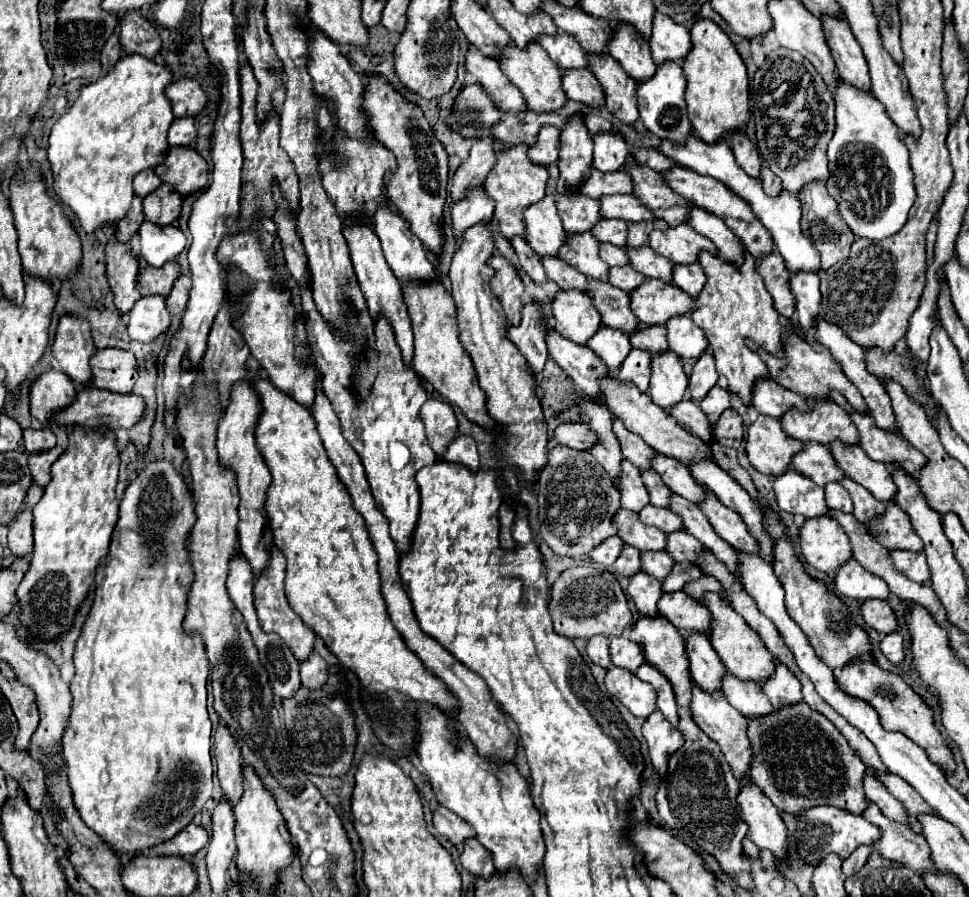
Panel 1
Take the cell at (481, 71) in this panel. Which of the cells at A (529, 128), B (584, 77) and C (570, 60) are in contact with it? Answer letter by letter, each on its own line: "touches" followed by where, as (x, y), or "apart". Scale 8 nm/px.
A: touches (514, 112)
B: apart
C: apart

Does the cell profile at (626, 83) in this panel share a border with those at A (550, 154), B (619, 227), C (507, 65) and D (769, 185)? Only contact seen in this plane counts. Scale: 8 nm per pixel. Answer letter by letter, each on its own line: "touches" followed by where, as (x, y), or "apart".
A: apart
B: apart
C: apart
D: apart

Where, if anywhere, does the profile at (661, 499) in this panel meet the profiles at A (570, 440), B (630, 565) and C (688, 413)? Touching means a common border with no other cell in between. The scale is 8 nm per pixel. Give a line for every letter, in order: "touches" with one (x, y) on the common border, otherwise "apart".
A: apart
B: apart
C: apart

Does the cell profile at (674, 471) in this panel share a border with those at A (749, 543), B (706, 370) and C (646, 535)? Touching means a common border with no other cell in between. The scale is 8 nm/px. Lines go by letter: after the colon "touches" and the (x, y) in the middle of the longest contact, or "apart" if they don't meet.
A: touches (705, 495)
B: apart
C: apart

